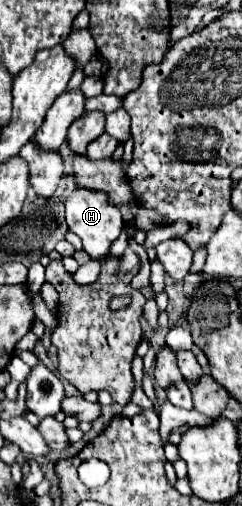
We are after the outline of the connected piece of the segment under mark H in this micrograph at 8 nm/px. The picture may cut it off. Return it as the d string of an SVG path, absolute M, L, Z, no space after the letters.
M77 188L67 200L65 200L65 214L67 214L67 226L73 234L77 234L83 242L83 250L89 254L91 260L103 262L111 254L111 244L119 238L123 228L123 218L117 206L111 206L105 192L93 192Z

